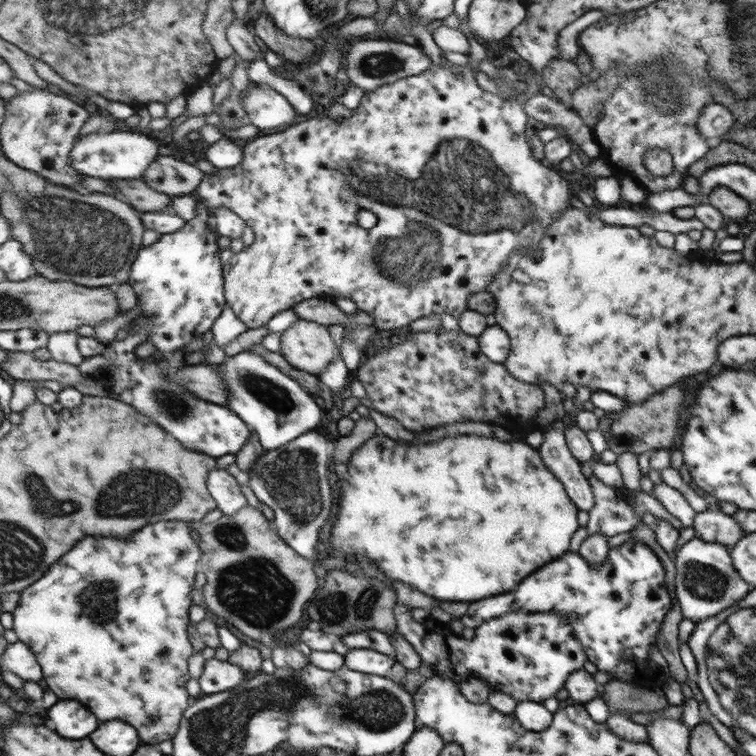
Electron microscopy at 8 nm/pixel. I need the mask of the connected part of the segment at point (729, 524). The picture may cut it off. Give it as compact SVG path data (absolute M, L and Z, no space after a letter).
M716 508L695 515L692 527L696 530L696 539L717 542L729 548L747 536L747 532L732 515Z

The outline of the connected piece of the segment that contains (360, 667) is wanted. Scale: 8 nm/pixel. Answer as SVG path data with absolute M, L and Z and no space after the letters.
M349 649L345 654L344 664L350 670L363 672L364 674L375 674L381 677L389 675L390 668L394 666L395 658L382 654L372 649Z

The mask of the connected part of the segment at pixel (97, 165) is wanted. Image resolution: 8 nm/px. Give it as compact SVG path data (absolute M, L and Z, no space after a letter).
M118 130L111 133L94 133L78 140L73 151L73 167L94 178L142 179L151 164L160 157L160 142L149 133Z

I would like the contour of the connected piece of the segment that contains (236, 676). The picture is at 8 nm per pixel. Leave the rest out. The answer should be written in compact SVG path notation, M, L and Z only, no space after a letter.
M214 657L207 661L204 674L200 679L204 692L211 695L235 689L249 676L250 674L247 674L241 666Z

